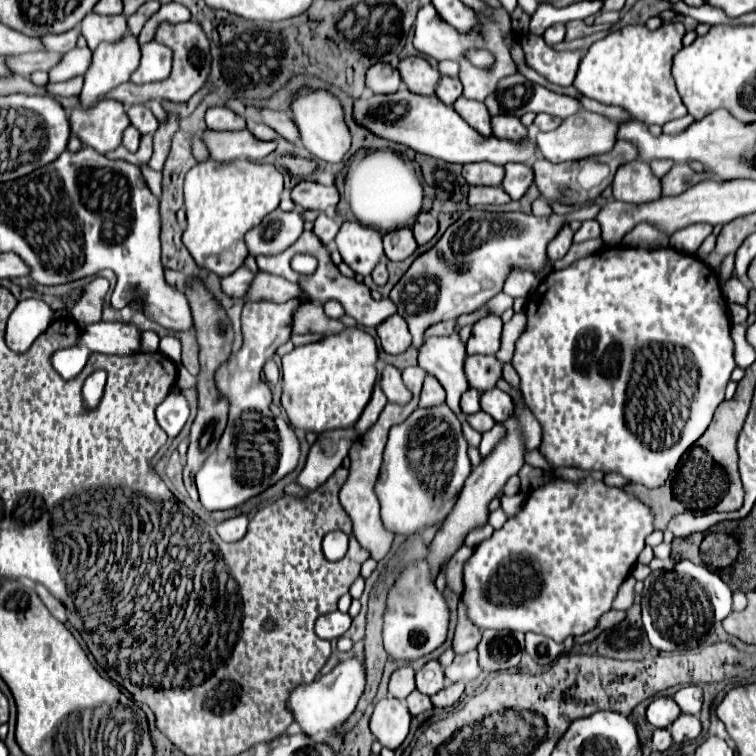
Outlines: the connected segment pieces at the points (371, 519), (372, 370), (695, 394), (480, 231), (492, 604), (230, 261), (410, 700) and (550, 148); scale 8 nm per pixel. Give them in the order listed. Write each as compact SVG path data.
M414 396L410 402L405 405L387 402L383 408L383 412L379 414L377 422L353 444L349 458L351 458L351 468L349 468L349 478L343 484L341 492L339 492L339 500L341 506L345 508L345 512L351 518L353 524L353 536L357 538L357 542L371 554L373 560L381 560L385 558L385 554L391 548L393 542L393 534L383 526L381 522L381 514L379 514L379 500L375 496L375 484L377 484L377 476L379 476L379 468L383 462L383 450L387 444L387 434L389 428L403 422L407 416L417 409L419 397Z
M345 328L319 342L293 348L283 356L281 404L293 428L327 432L355 426L365 410L377 380L377 344L361 328Z
M605 246L603 250L581 258L567 266L565 270L551 272L539 288L531 294L525 314L529 318L527 330L515 344L513 366L521 378L521 392L533 416L543 426L543 442L541 454L547 458L551 466L575 466L583 470L603 470L603 472L619 472L627 480L635 484L643 484L647 488L659 488L667 480L667 476L675 470L677 462L685 454L685 450L703 436L707 426L713 420L717 406L725 400L725 386L731 380L731 372L735 370L735 346L731 340L731 322L727 316L727 306L723 294L719 290L717 272L695 256L679 254L673 248L627 248L627 246Z
M593 204L567 216L551 214L551 218L537 218L523 212L487 212L483 208L469 208L463 212L441 240L411 264L389 294L397 312L409 324L413 346L419 348L423 344L425 328L443 320L455 320L461 314L471 314L485 306L501 292L511 266L531 268L531 272L545 268L545 248L561 226L571 220L595 219L600 210L601 206Z
M591 476L579 480L579 482L569 482L569 480L561 480L561 478L551 478L547 480L543 486L539 486L537 490L533 490L525 504L521 506L521 510L511 516L505 526L501 530L495 530L491 538L483 540L471 560L467 560L465 564L465 592L463 592L463 600L467 604L467 610L469 610L469 616L471 620L481 628L481 630L487 630L487 628L495 628L495 630L503 630L503 628L509 628L509 630L521 630L521 632L535 632L535 634L543 634L543 636L549 636L553 638L555 642L563 642L567 636L579 636L579 634L585 634L589 632L591 628L595 628L597 620L611 610L611 604L617 596L617 590L619 586L623 584L623 580L629 576L631 568L635 566L637 562L637 556L639 552L645 548L645 536L649 536L655 526L653 526L653 510L643 504L637 496L629 494L629 492L623 492L621 488L611 488L607 486L603 480L593 480Z
M207 160L199 162L197 168L191 168L185 176L187 228L183 232L183 244L199 268L215 272L217 276L235 272L249 254L245 234L279 206L281 192L283 176L271 164Z
M411 692L409 696L407 696L407 706L409 706L409 712L413 714L413 716L417 716L417 714L421 714L421 712L425 712L425 710L431 710L433 708L433 704L431 704L431 698L427 696L427 694L421 694L421 692Z
M577 112L569 116L555 132L539 132L535 136L537 148L543 158L549 162L567 162L567 160L583 160L589 156L597 156L609 152L615 146L615 122L593 114L593 112Z

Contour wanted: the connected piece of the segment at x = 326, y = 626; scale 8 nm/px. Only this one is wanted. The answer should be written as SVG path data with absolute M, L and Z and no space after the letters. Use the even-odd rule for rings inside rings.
M335 610L331 614L319 616L315 630L323 640L335 640L335 638L341 638L349 630L349 626L351 626L351 616Z

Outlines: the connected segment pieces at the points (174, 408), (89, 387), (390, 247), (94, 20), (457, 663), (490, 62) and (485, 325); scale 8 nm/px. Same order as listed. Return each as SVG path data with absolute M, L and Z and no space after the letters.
M177 392L177 394L167 396L157 406L157 422L167 432L169 438L175 438L183 430L185 422L189 420L189 414L191 414L189 402L183 396L183 392Z
M95 370L83 384L83 402L87 404L87 408L95 408L101 400L103 388L105 388L105 380L107 380L107 372L105 370Z
M401 228L401 230L385 234L383 236L383 246L385 246L385 256L391 262L407 260L417 250L417 242L415 242L413 232L409 228Z
M87 14L81 22L81 34L87 40L87 46L95 50L101 42L119 42L127 34L127 20L123 14L117 16L95 16Z
M471 650L467 654L455 656L453 664L445 668L447 684L459 682L459 680L469 682L469 680L479 678L479 674L481 674L481 666L479 666L479 660L477 660L477 650Z
M467 50L465 52L465 58L477 66L477 68L483 68L483 70L491 70L495 66L495 56L489 52L489 50Z
M485 316L473 324L473 334L467 342L467 354L497 354L501 348L503 322L497 316Z

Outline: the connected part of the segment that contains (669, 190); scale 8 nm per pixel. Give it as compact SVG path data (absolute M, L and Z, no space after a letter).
M675 164L663 178L661 178L661 196L679 196L685 190L689 190L691 186L695 186L697 182L711 178L709 172L697 174L693 172L689 166L683 164Z

